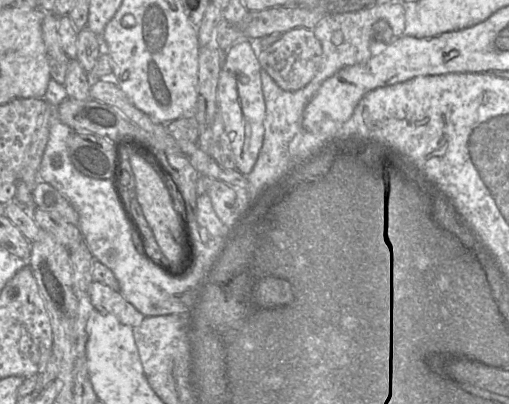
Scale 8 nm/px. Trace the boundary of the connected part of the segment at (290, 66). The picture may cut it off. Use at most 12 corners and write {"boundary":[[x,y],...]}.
{"boundary":[[312,29],[284,32],[258,54],[285,91],[306,86],[322,60]]}

